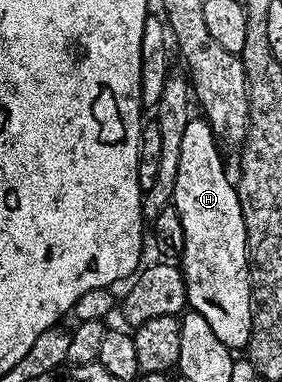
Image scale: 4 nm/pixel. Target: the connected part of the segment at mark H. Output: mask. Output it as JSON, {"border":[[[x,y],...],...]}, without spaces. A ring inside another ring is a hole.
{"border":[[[193,116],[182,131],[182,147],[178,151],[178,175],[174,179],[171,204],[182,219],[182,231],[186,235],[182,254],[182,272],[186,283],[186,295],[191,312],[202,315],[222,339],[227,349],[244,351],[248,348],[252,330],[252,282],[248,263],[248,236],[242,219],[242,207],[236,194],[233,178],[228,178],[224,161],[220,158],[221,146],[212,133],[212,128],[203,116]]]}

